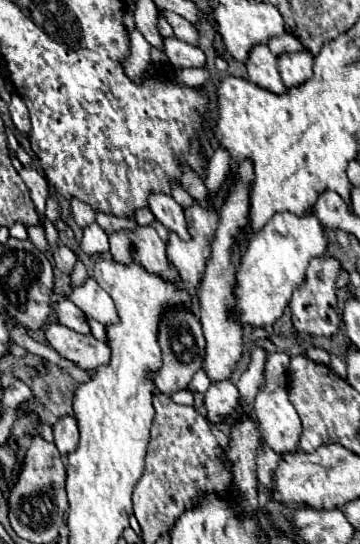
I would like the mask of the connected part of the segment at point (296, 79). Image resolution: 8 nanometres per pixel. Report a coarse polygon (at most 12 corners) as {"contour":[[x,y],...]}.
{"contour":[[306,51],[278,55],[286,87],[310,79],[312,57]]}

